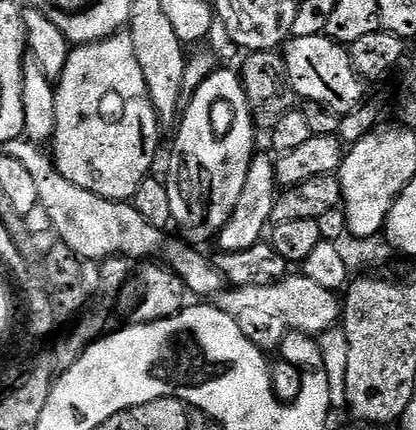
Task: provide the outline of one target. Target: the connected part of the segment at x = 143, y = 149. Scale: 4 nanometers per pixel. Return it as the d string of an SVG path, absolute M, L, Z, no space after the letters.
M119 32L99 42L84 42L75 45L70 51L68 62L64 64L64 72L57 80L54 95L56 96L56 128L52 139L52 147L54 146L52 157L60 176L64 176L64 180L72 180L72 184L77 184L78 187L88 192L96 192L96 196L104 196L104 200L130 202L136 188L140 188L140 184L153 171L150 169L153 168L154 157L158 154L160 123L152 100L148 96L148 84L144 84L144 72L140 72L140 60L136 60L136 48L132 48L132 36L129 32Z

